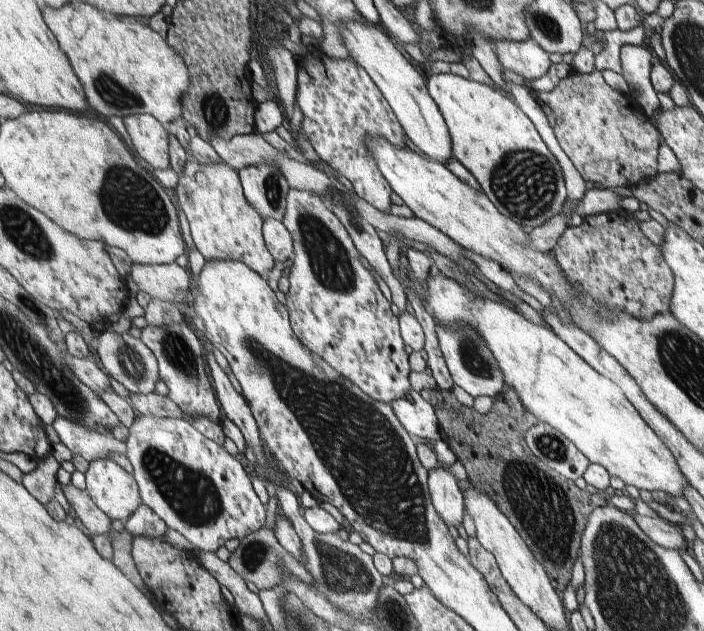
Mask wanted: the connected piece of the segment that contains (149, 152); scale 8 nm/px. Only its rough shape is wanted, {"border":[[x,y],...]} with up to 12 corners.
{"border":[[148,114],[122,117],[132,148],[166,170],[168,132]]}

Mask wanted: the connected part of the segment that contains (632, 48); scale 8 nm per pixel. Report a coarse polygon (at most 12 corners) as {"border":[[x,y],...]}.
{"border":[[640,45],[620,52],[622,77],[650,116],[660,108],[651,84],[652,54]]}

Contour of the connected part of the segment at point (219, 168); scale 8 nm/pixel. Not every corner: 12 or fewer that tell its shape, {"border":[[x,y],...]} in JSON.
{"border":[[188,158],[173,189],[206,260],[268,279],[263,218],[239,174]]}

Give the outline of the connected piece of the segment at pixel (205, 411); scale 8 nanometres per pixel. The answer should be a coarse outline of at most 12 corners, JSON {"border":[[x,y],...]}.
{"border":[[188,324],[142,328],[168,398],[190,418],[222,412]]}

